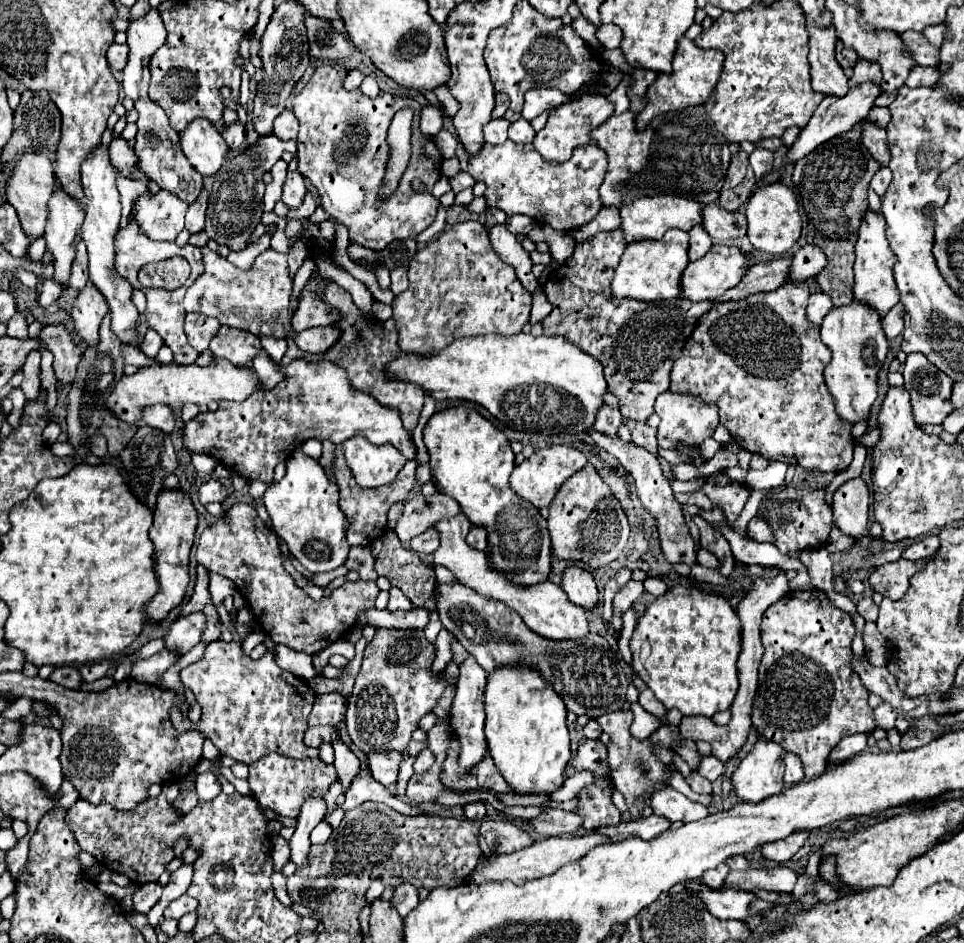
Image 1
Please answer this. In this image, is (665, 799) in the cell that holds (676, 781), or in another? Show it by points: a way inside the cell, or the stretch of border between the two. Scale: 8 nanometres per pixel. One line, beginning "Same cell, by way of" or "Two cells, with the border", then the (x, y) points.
Two cells, with the border (665, 785), (670, 785), (672, 788), (674, 788), (674, 790), (677, 790), (678, 792), (685, 794), (691, 801), (709, 807)

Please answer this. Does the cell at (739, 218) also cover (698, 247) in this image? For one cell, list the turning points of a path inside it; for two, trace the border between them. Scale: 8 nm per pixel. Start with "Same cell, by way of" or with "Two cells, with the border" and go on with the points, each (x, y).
Two cells, with the border (701, 224), (704, 227), (704, 230), (708, 233), (708, 236), (710, 236), (710, 238), (713, 239), (714, 242)

